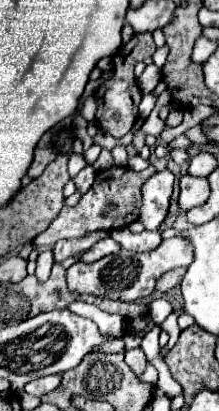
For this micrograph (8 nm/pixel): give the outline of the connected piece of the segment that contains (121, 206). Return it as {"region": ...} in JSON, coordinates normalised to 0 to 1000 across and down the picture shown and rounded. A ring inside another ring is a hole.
{"region":[[[685,401],[658,416],[603,416],[594,406],[502,406],[484,416],[457,416],[411,465],[374,474],[365,494],[347,504],[283,504],[274,523],[219,547],[219,557],[192,562],[174,577],[155,577],[146,586],[155,601],[237,601],[265,582],[356,582],[420,562],[511,562],[511,557],[548,557],[548,552],[612,543],[648,504],[639,455],[703,421],[712,421],[703,401]],[[502,499],[530,499],[530,509],[493,513]]]}

